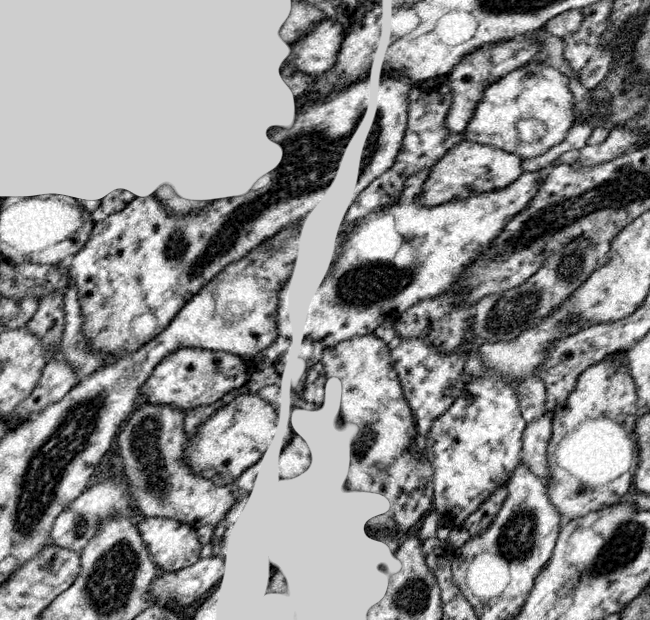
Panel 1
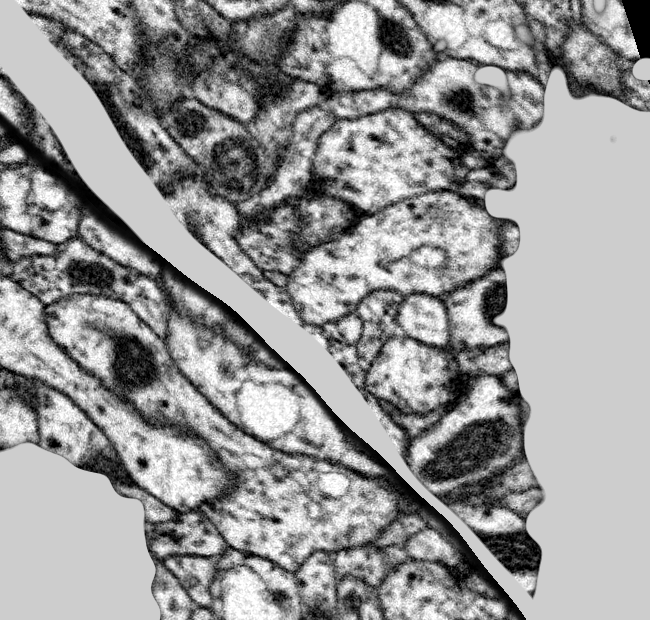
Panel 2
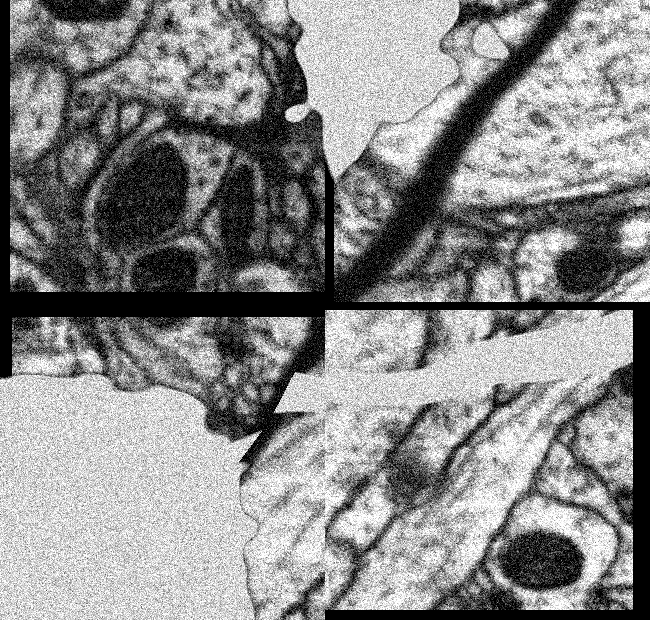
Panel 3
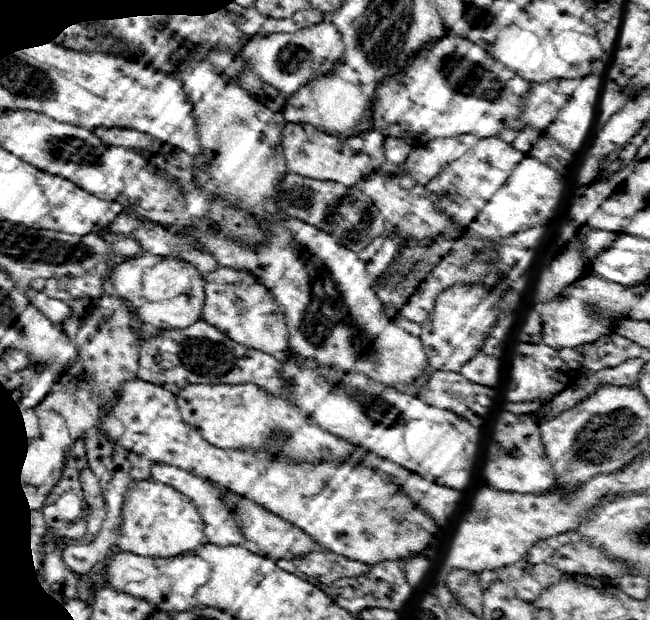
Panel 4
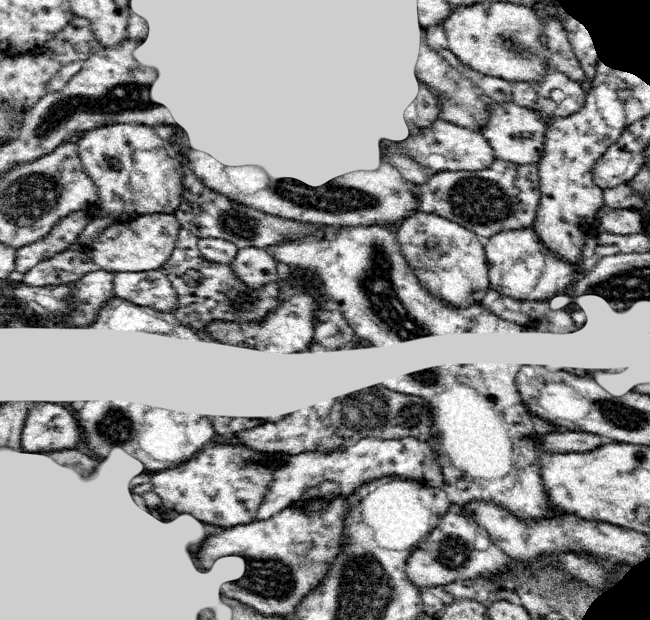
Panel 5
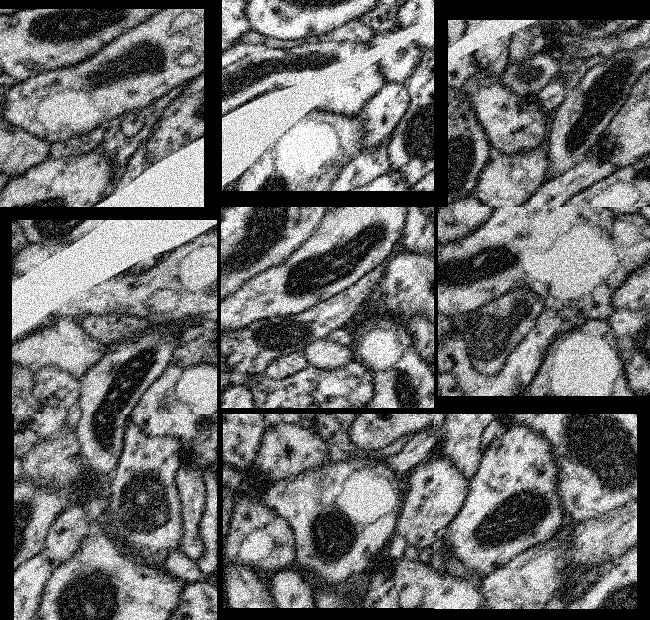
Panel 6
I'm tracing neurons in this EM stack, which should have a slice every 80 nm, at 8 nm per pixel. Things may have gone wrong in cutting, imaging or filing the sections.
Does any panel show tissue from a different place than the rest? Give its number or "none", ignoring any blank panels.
3

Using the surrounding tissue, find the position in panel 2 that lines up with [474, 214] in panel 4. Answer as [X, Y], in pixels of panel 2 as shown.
[367, 177]

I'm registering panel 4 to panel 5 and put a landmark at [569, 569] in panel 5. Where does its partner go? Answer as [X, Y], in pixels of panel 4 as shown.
[169, 25]

